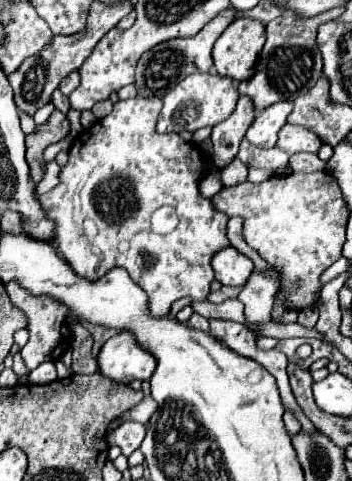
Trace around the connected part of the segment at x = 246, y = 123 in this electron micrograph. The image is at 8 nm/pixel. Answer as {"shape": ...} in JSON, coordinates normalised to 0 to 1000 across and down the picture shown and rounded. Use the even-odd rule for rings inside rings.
{"shape":[[[682,200],[670,229],[636,254],[625,254],[602,266],[608,337],[619,349],[642,345],[670,324],[682,291],[693,287],[716,249],[722,249],[716,208],[705,200]]]}

